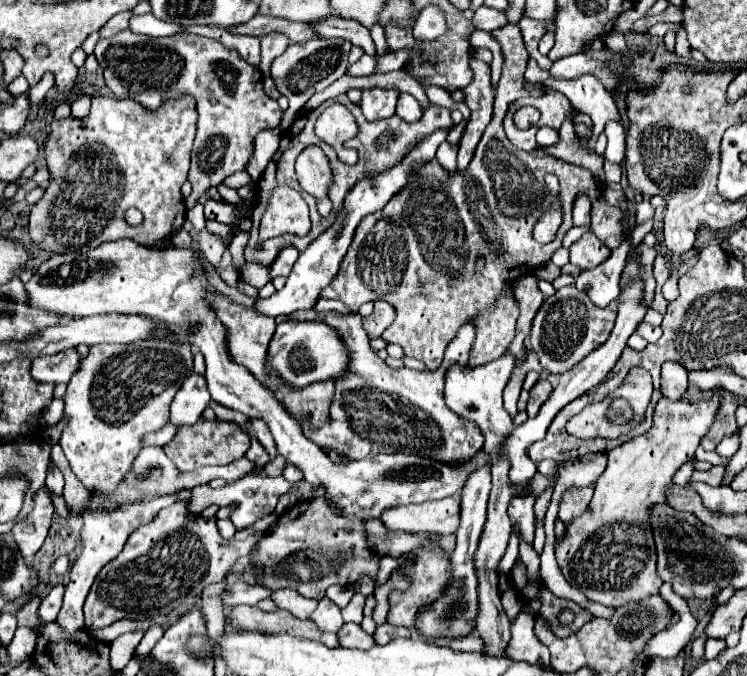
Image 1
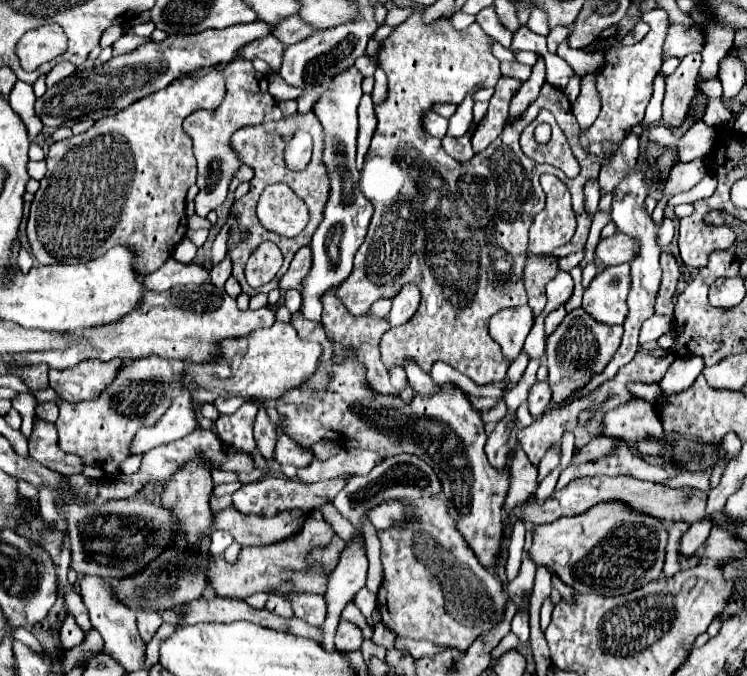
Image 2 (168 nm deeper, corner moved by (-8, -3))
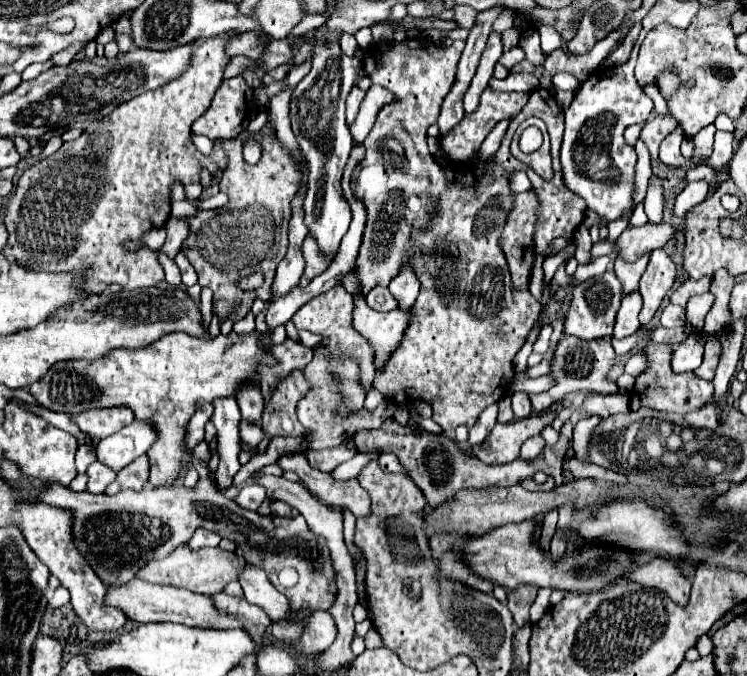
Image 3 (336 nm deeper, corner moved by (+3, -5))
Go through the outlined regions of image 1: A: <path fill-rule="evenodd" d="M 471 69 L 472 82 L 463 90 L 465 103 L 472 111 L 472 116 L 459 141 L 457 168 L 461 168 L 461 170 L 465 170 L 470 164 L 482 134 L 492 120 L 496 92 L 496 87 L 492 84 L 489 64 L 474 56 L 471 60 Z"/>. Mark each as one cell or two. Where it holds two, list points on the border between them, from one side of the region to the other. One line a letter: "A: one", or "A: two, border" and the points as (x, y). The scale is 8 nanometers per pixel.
A: one

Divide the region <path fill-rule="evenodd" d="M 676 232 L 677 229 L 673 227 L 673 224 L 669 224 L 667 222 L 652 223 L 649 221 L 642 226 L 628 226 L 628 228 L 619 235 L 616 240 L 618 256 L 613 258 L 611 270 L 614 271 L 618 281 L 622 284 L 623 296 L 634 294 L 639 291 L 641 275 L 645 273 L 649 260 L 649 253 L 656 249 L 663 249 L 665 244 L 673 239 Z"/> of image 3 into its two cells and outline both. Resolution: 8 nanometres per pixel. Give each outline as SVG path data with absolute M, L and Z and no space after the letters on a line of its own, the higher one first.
M647 222L642 226L628 226L616 240L618 257L633 262L656 249L663 249L673 239L677 229L667 222Z
M648 255L633 262L626 262L624 258L614 257L611 270L622 284L622 295L627 296L639 291L641 275L645 273Z

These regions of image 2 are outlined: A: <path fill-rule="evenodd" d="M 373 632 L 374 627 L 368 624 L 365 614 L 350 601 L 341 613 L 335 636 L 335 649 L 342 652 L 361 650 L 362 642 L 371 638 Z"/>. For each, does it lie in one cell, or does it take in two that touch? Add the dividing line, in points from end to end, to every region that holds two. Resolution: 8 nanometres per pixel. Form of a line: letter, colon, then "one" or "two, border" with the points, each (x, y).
A: two, border (341, 619), (352, 621), (361, 630), (364, 638)

